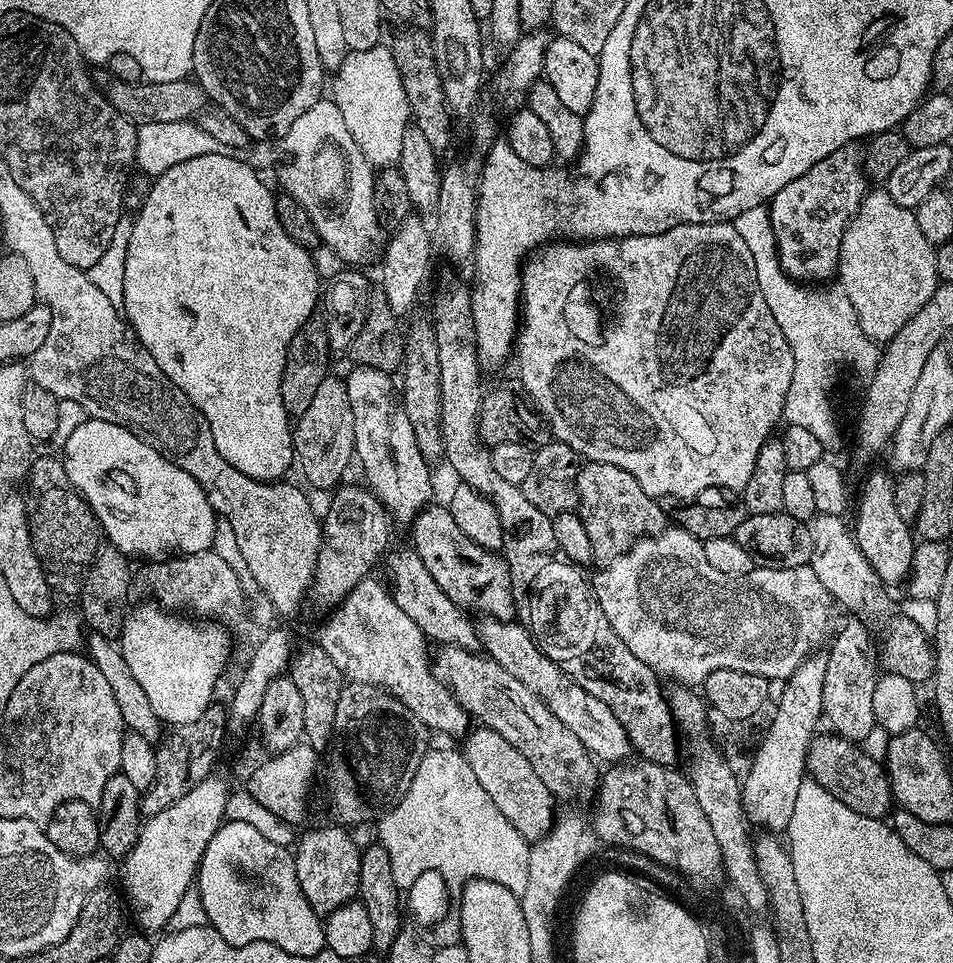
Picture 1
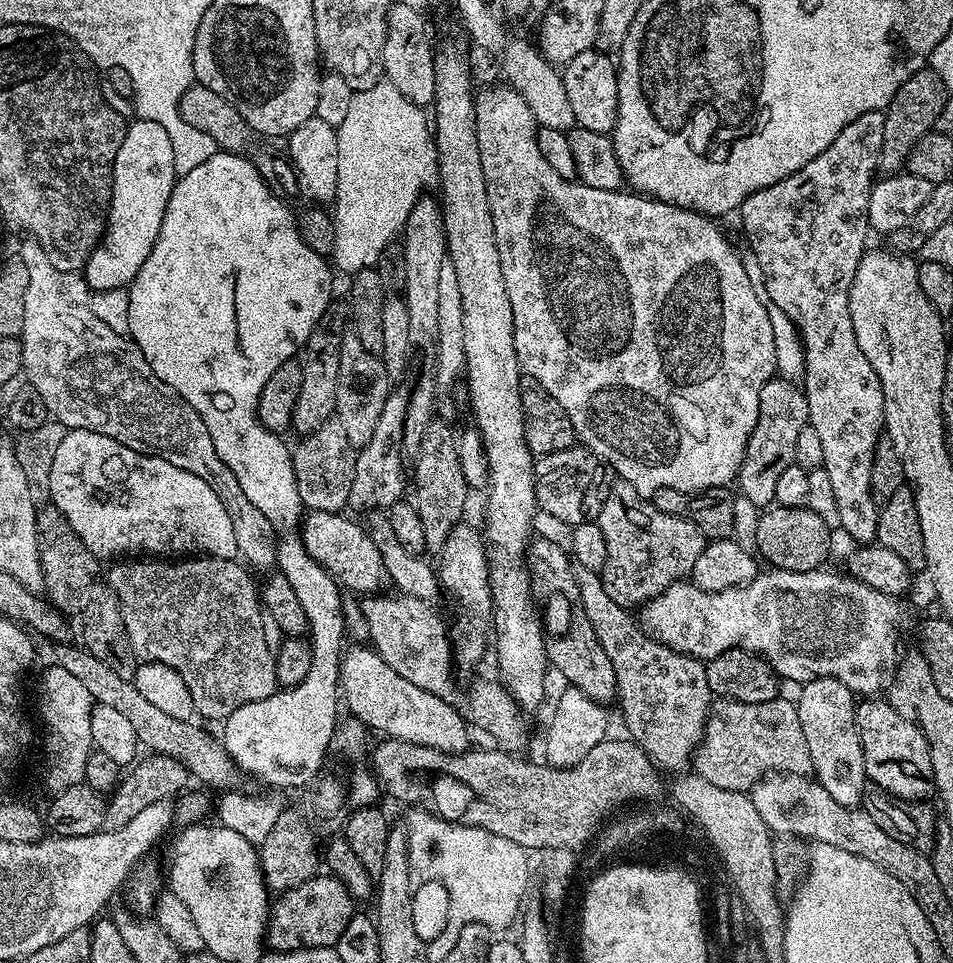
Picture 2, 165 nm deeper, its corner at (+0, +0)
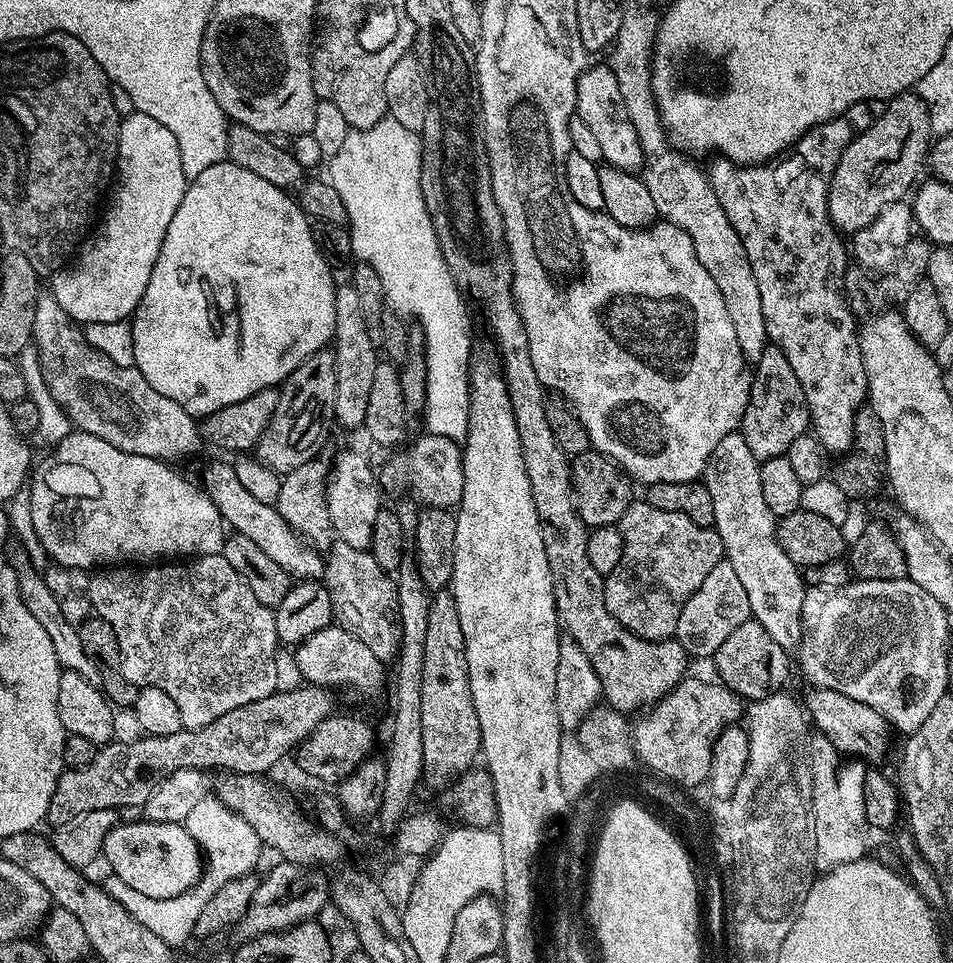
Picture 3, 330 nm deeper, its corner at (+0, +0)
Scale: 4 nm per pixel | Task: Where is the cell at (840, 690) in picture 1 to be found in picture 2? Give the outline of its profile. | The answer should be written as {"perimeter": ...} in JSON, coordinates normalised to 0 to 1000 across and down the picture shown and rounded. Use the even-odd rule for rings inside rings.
{"perimeter":[[[870,702],[849,706],[841,714],[834,728],[835,740],[845,763],[853,805],[879,835],[899,838],[906,832],[911,809],[898,752],[898,721],[881,706]]]}

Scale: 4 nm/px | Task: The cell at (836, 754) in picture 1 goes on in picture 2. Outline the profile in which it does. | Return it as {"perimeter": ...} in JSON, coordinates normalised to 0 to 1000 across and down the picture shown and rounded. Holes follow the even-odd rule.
{"perimeter":[[[752,726],[743,737],[739,764],[730,776],[729,805],[749,816],[758,816],[758,820],[771,822],[785,822],[807,802],[851,807],[852,791],[835,732],[830,726],[823,726],[808,729]]]}

